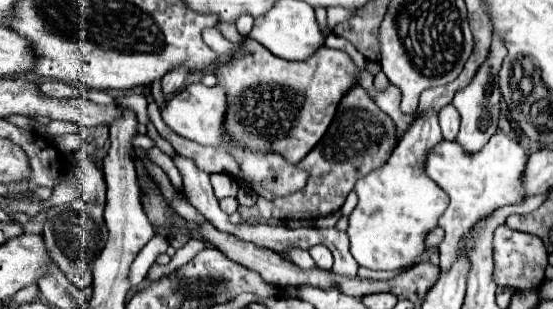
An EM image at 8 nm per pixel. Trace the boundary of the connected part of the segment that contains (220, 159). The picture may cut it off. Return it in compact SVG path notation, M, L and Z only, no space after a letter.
M149 103L149 119L153 121L153 125L157 127L157 131L161 133L161 137L165 137L179 155L187 155L191 157L203 171L207 173L227 173L231 177L239 177L239 167L235 167L235 161L231 161L231 155L225 149L213 149L213 147L203 147L197 143L191 143L179 135L175 135L161 119L160 111L157 111L155 103Z

